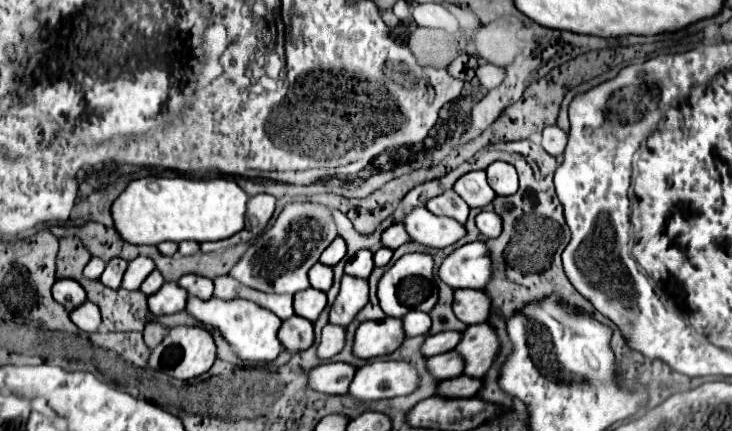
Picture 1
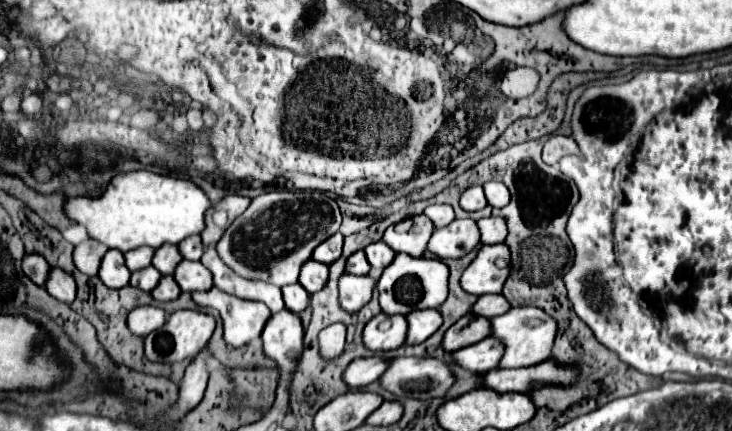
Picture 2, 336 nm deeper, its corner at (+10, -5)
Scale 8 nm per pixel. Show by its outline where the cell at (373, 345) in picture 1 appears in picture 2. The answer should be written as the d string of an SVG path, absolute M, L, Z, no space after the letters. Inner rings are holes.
M380 312L364 326L362 332L364 346L372 352L394 350L404 344L406 328L408 324L404 316L386 316L384 312Z

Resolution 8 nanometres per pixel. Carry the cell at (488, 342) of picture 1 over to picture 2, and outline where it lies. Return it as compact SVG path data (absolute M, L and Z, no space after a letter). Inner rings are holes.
M534 306L512 308L506 314L492 318L490 324L492 324L492 336L504 344L504 356L498 368L526 368L550 358L552 342L556 336L556 322L540 308L534 308Z

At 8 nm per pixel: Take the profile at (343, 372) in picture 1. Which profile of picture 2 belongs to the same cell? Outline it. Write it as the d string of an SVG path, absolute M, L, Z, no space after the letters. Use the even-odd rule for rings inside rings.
M378 356L358 358L348 364L348 368L342 374L342 380L350 388L360 388L360 386L366 386L366 384L378 380L382 376L382 372L386 370L386 366L388 366L388 362Z

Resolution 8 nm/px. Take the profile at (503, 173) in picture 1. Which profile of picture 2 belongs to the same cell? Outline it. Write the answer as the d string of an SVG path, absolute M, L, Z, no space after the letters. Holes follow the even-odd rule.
M486 182L484 192L488 204L494 208L504 208L510 202L510 192L502 182Z

